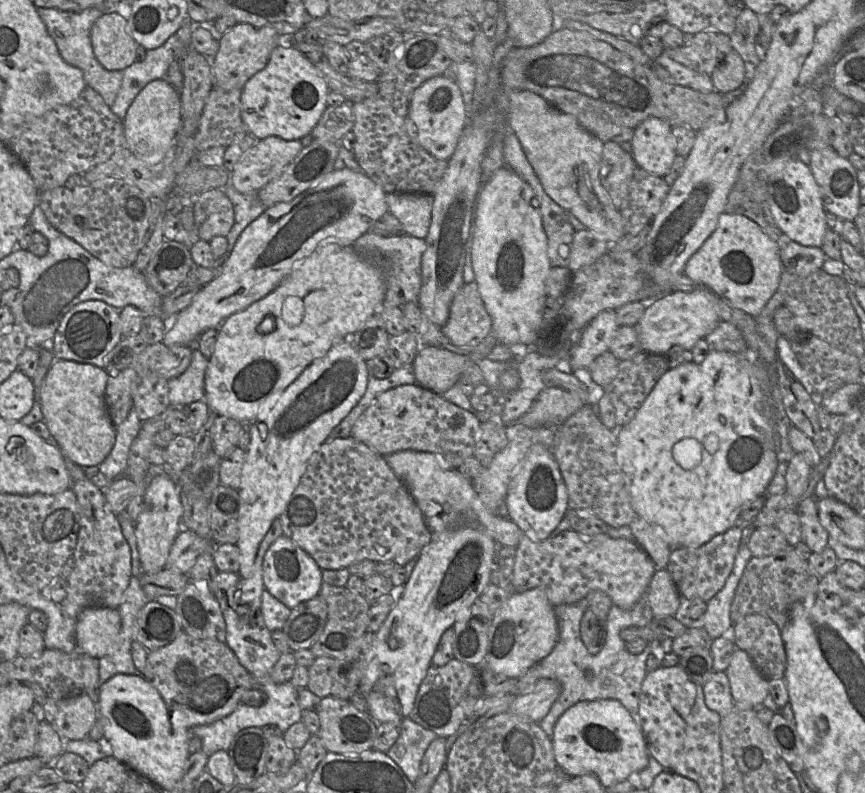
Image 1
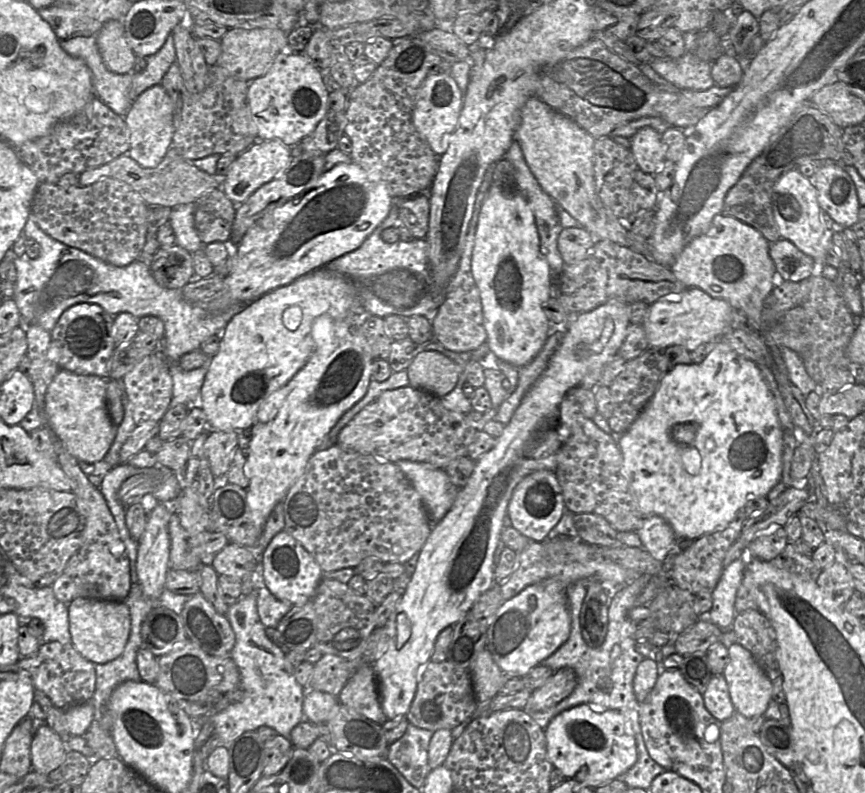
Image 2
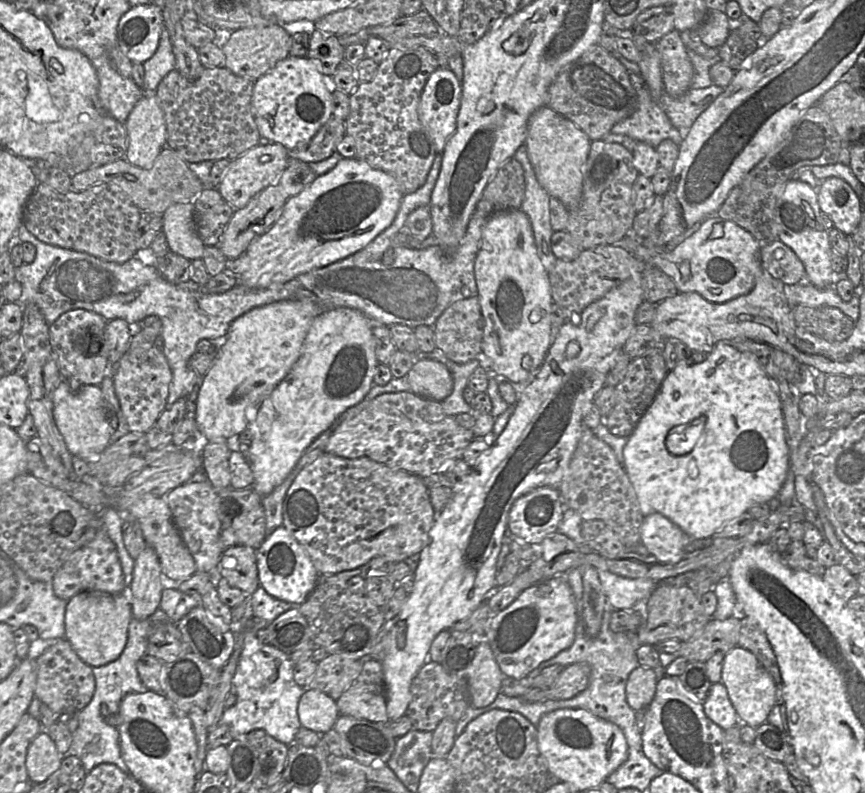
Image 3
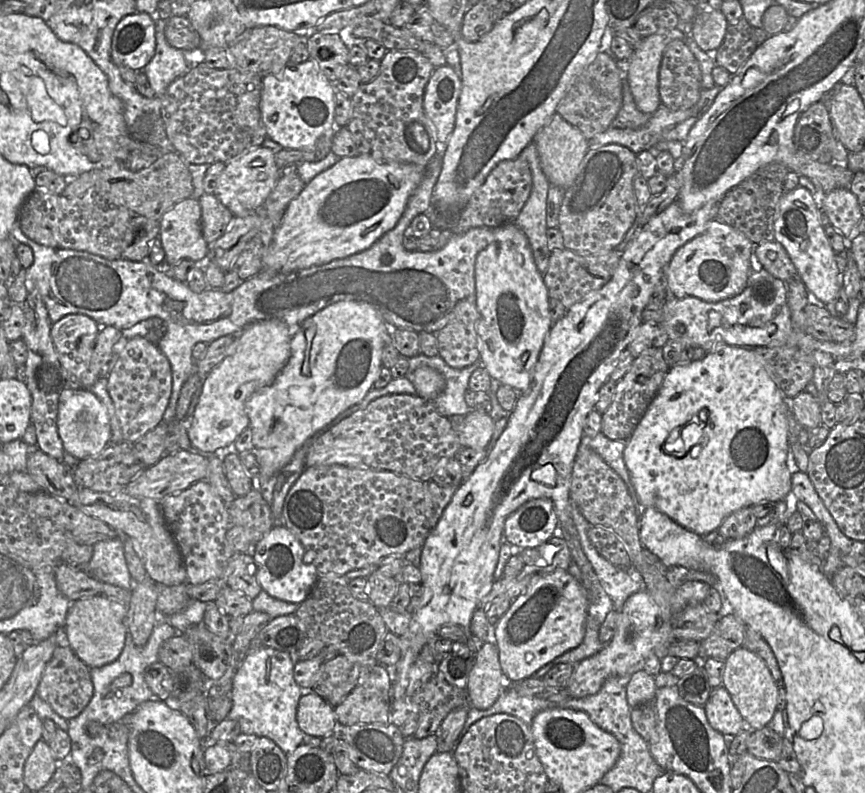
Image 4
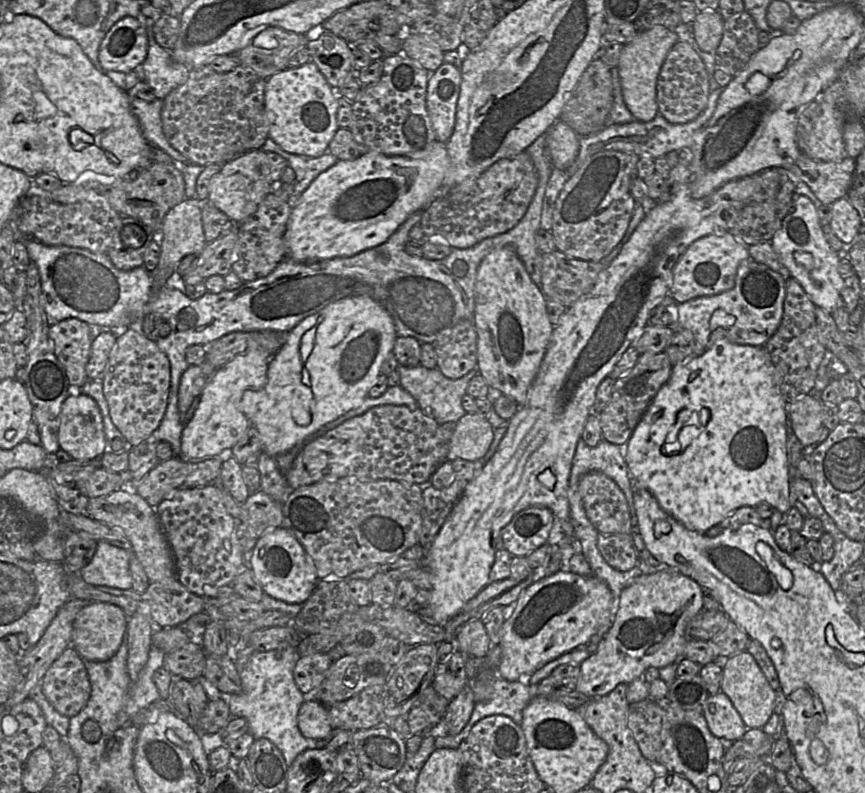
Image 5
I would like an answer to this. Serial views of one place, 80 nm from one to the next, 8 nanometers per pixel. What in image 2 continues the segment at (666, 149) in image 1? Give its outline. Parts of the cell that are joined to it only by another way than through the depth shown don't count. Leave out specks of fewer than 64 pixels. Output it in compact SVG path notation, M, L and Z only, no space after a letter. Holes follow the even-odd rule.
M643 127L629 139L631 152L638 168L647 174L655 175L665 163L665 145L662 135L651 127Z

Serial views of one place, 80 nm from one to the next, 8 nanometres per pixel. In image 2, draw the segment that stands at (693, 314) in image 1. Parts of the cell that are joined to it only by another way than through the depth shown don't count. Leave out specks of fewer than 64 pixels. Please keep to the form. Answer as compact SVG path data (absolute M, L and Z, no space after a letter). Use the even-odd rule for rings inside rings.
M687 288L681 293L661 297L649 305L643 327L649 348L663 351L671 345L684 346L688 351L699 345L715 342L727 327L742 329L746 317L726 300L713 298L700 288Z

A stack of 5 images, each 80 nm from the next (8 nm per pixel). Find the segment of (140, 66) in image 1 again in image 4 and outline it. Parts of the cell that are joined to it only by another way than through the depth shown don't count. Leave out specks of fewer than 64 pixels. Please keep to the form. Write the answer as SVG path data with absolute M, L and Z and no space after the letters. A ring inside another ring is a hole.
M156 17L156 49L153 58L143 70L155 96L161 97L168 86L178 77L185 75L191 68L185 60L184 50L172 47L165 37L166 20Z

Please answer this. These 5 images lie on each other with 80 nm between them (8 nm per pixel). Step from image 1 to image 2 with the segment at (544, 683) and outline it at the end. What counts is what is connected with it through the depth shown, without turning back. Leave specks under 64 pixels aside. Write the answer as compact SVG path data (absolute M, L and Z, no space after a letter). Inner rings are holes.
M562 668L554 674L540 688L532 692L526 706L522 709L529 712L546 710L567 698L577 685L577 676L573 669Z

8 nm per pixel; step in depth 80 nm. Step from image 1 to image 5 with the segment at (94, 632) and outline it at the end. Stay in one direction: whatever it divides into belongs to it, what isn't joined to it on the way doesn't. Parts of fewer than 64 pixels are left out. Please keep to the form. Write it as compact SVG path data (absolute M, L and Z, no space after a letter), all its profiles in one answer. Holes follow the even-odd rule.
M90 602L73 623L72 646L82 659L104 662L118 651L127 631L127 616L118 606Z

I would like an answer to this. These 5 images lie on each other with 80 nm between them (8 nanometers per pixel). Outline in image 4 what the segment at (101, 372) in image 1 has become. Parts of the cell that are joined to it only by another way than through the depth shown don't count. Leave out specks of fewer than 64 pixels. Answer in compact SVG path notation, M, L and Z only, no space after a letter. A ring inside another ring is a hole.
M65 387L62 390L58 402L57 426L64 451L79 460L98 455L111 440L107 408L90 389Z

